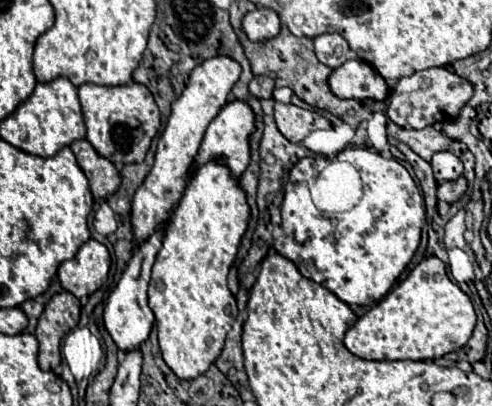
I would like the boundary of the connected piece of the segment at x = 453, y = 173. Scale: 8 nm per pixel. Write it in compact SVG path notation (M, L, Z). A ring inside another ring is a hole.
M439 151L435 153L435 157L431 159L431 167L433 167L433 175L435 179L441 181L451 181L463 175L463 163L457 155L449 153L449 151Z

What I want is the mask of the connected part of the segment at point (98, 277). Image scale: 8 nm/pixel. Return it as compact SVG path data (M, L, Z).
M89 239L79 247L73 259L63 261L57 269L57 279L75 297L85 297L95 293L105 281L109 273L111 257L103 243Z

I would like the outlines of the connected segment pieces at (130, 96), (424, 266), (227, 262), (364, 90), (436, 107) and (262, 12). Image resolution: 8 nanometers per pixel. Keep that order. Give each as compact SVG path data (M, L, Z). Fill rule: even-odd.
M85 83L79 87L79 99L83 107L87 141L97 149L99 155L107 157L115 165L139 163L151 145L151 139L159 131L159 109L151 91L141 83L125 83L115 87Z
M427 257L345 333L345 347L357 357L373 361L439 359L461 349L469 341L473 327L475 309L471 299L447 277L441 259Z
M215 161L199 167L193 179L187 183L185 193L169 219L163 247L157 253L149 281L149 307L155 313L161 355L179 379L195 379L203 375L221 355L225 335L237 317L237 303L227 287L227 273L235 261L241 237L247 231L247 223L249 205L245 201L245 191L231 177L229 169L217 165Z
M349 59L341 67L333 69L327 77L327 85L339 99L383 101L389 95L387 81L369 63L359 59Z
M433 67L433 69L417 71L409 77L401 77L393 87L389 95L387 117L399 127L411 127L411 129L423 129L433 123L445 123L459 115L461 107L473 97L473 93L475 93L473 83L469 83L467 79L459 77L449 69Z
M257 7L243 17L243 31L251 41L267 41L279 35L279 15L267 7Z

